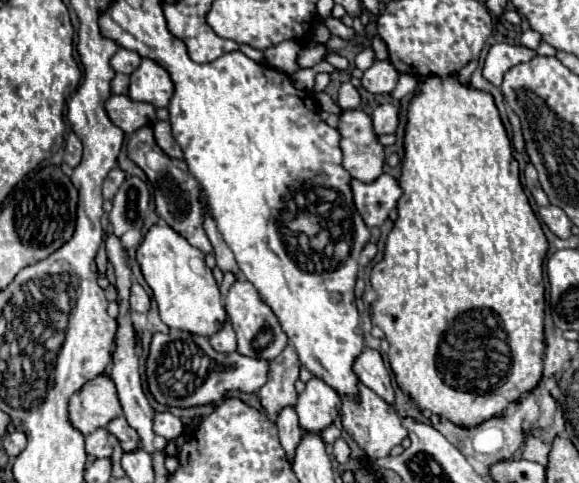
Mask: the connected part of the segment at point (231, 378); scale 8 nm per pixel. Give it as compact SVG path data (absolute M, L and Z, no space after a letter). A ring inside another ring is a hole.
M170 330L168 334L156 332L150 342L150 352L146 360L146 380L148 390L158 404L192 408L218 404L232 390L256 392L266 384L268 362L258 358L248 358L238 352L218 354L210 342L198 334Z

